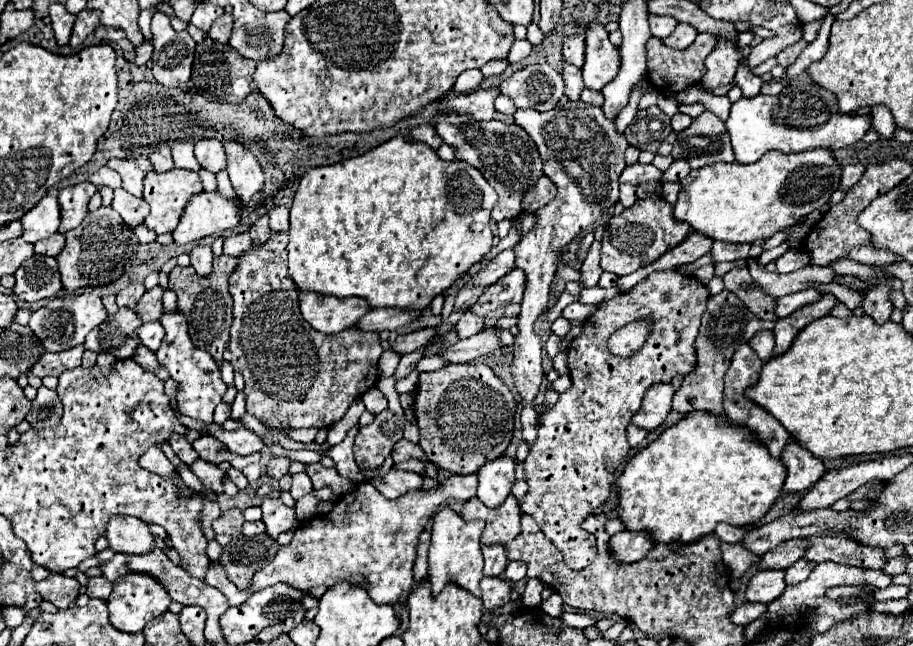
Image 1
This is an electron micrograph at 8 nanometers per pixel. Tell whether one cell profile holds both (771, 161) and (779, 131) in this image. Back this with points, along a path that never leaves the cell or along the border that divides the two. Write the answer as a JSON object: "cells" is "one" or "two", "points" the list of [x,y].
{"cells":"two","points":[[736,161],[740,164],[753,164],[760,160],[766,152],[772,150],[783,152],[785,155],[797,155],[800,152],[804,153],[816,149]]}

